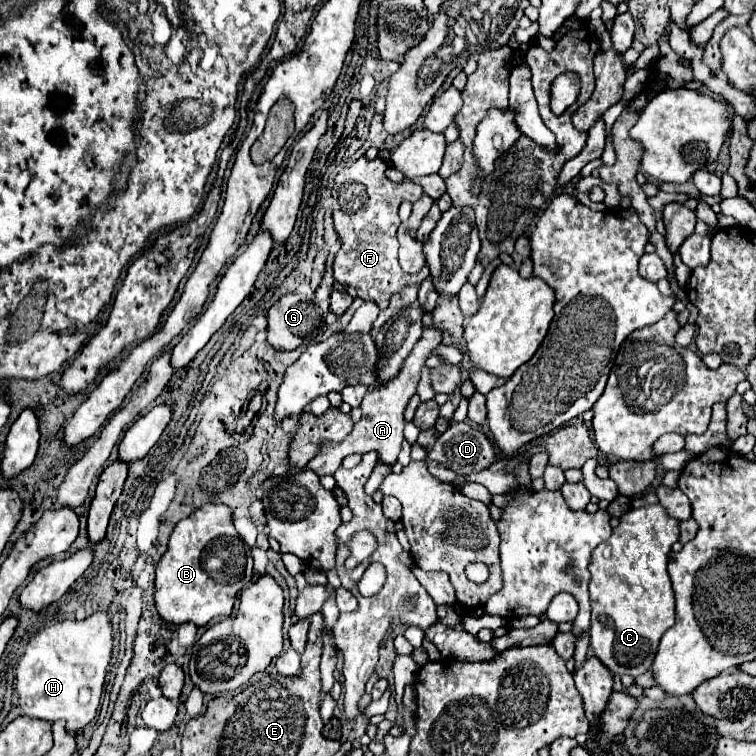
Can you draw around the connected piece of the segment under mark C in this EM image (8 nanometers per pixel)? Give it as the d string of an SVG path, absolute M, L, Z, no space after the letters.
M661 504L643 506L631 510L621 516L619 526L613 528L609 540L599 544L593 550L589 572L591 572L591 646L595 656L613 672L613 674L629 674L637 678L647 672L657 654L657 644L661 636L675 624L675 598L671 580L667 574L667 560L671 546L679 540L679 520L671 518Z

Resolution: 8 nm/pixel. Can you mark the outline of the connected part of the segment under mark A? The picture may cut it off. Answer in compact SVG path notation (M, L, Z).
M427 326L423 330L423 336L419 338L419 342L415 344L411 354L403 362L403 368L399 370L399 376L395 376L395 380L387 380L387 384L381 384L379 388L371 388L365 394L363 404L361 404L363 418L359 422L355 422L351 434L343 442L323 448L315 458L311 458L311 462L307 462L305 470L313 470L319 476L333 474L341 466L341 460L345 456L349 456L349 454L367 454L367 452L377 452L377 460L387 464L387 466L395 464L397 454L401 450L401 442L403 442L403 426L405 426L403 412L405 412L405 406L407 406L409 398L415 394L417 382L421 378L421 368L425 366L427 358L433 354L433 350L441 344L441 340L443 340L443 332L437 330L435 326Z

